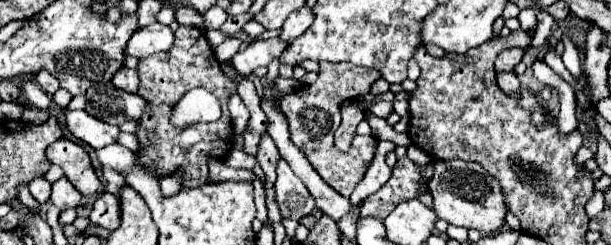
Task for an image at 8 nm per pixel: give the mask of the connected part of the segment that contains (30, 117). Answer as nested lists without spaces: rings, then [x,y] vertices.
[[[25,108],[25,112],[23,112],[23,116],[21,116],[21,120],[23,122],[31,122],[31,124],[41,124],[41,122],[45,122],[49,118],[49,114],[45,112],[45,110],[39,110],[39,108]]]

